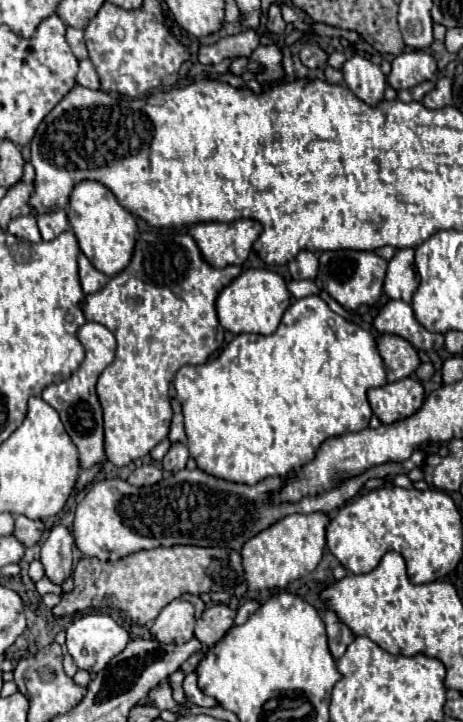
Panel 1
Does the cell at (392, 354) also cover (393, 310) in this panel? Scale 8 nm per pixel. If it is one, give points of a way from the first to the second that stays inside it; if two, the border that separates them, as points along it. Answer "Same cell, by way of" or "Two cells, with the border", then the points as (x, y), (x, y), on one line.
Two cells, with the border (376, 335), (399, 335), (401, 338), (404, 338), (406, 339), (406, 341), (409, 341), (421, 353)

